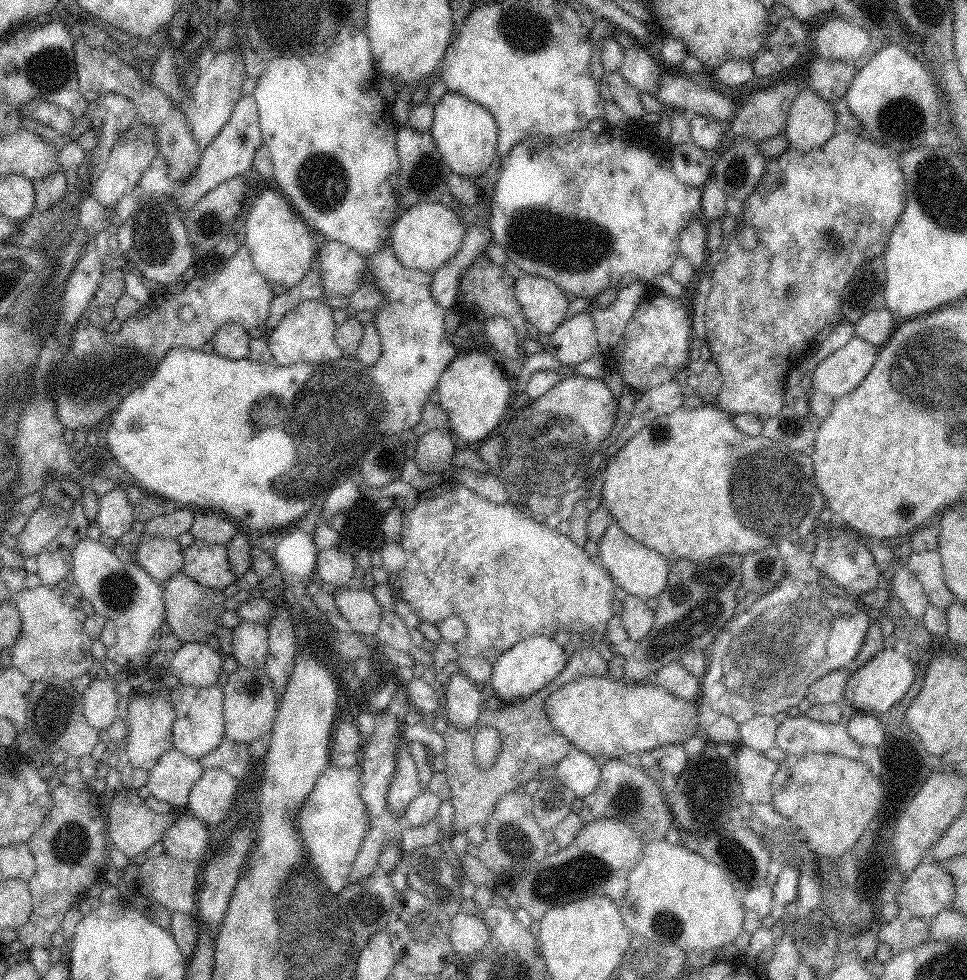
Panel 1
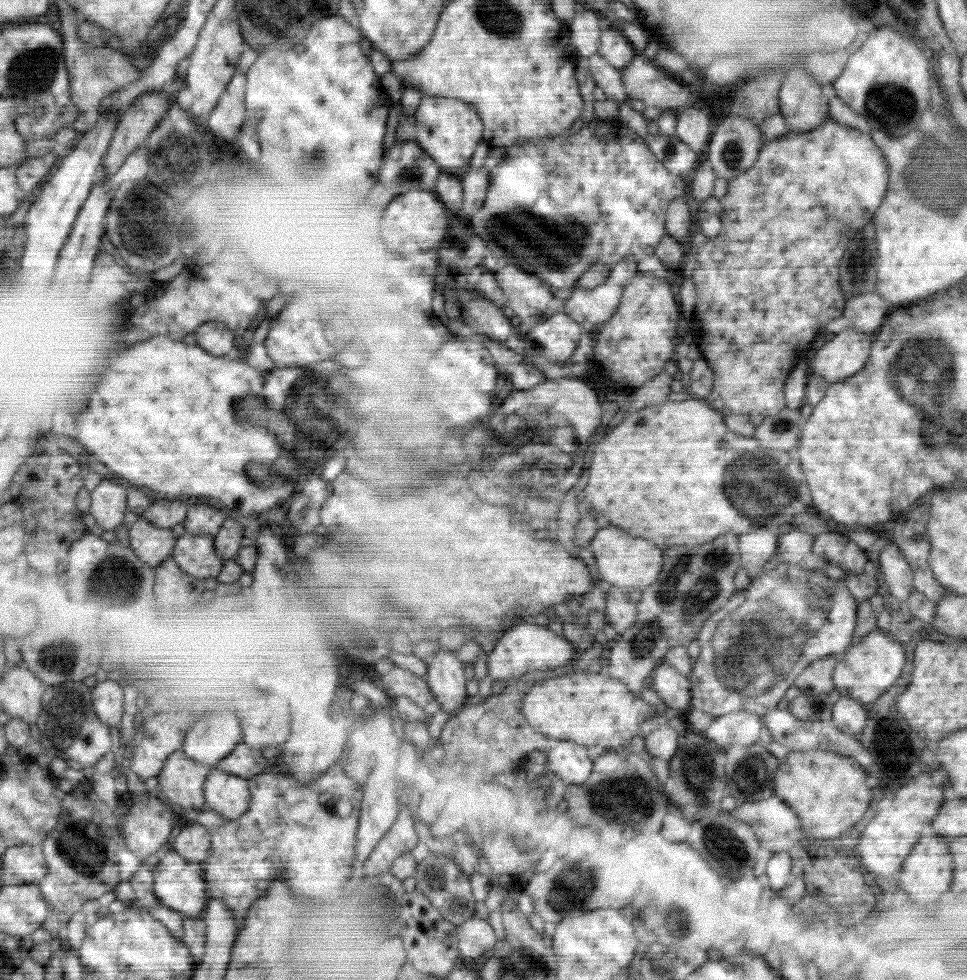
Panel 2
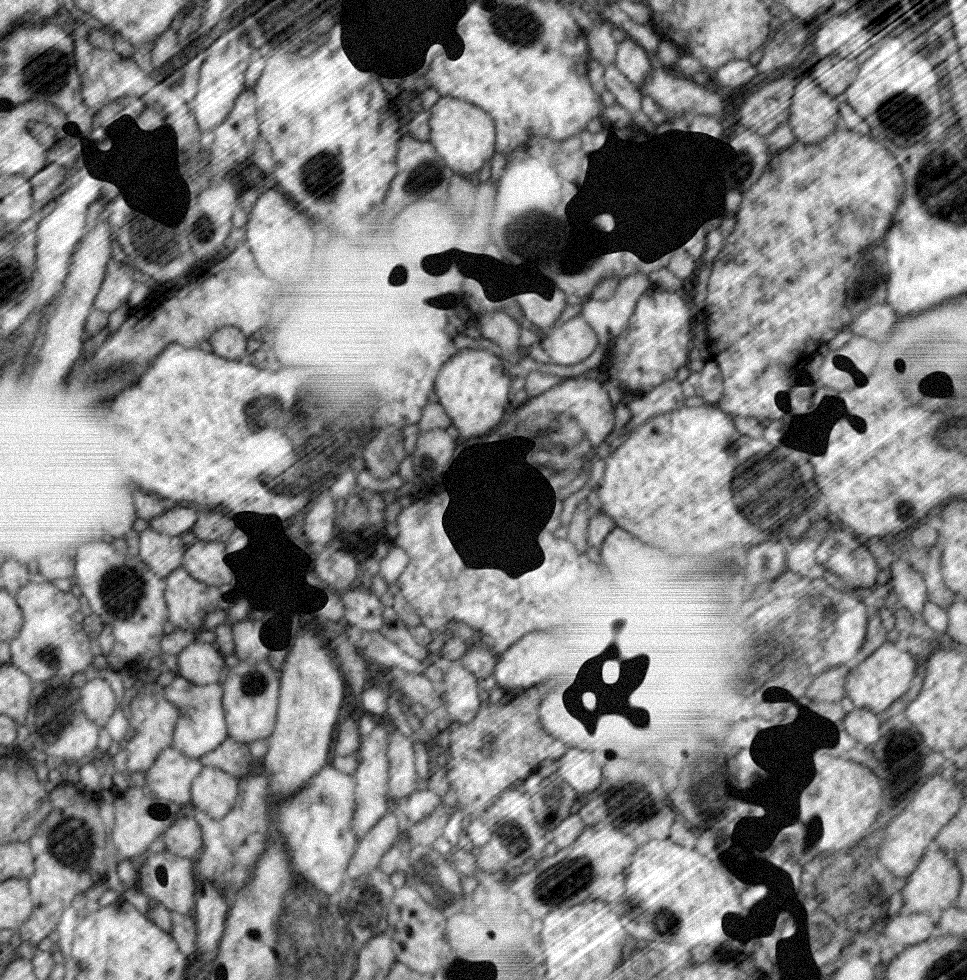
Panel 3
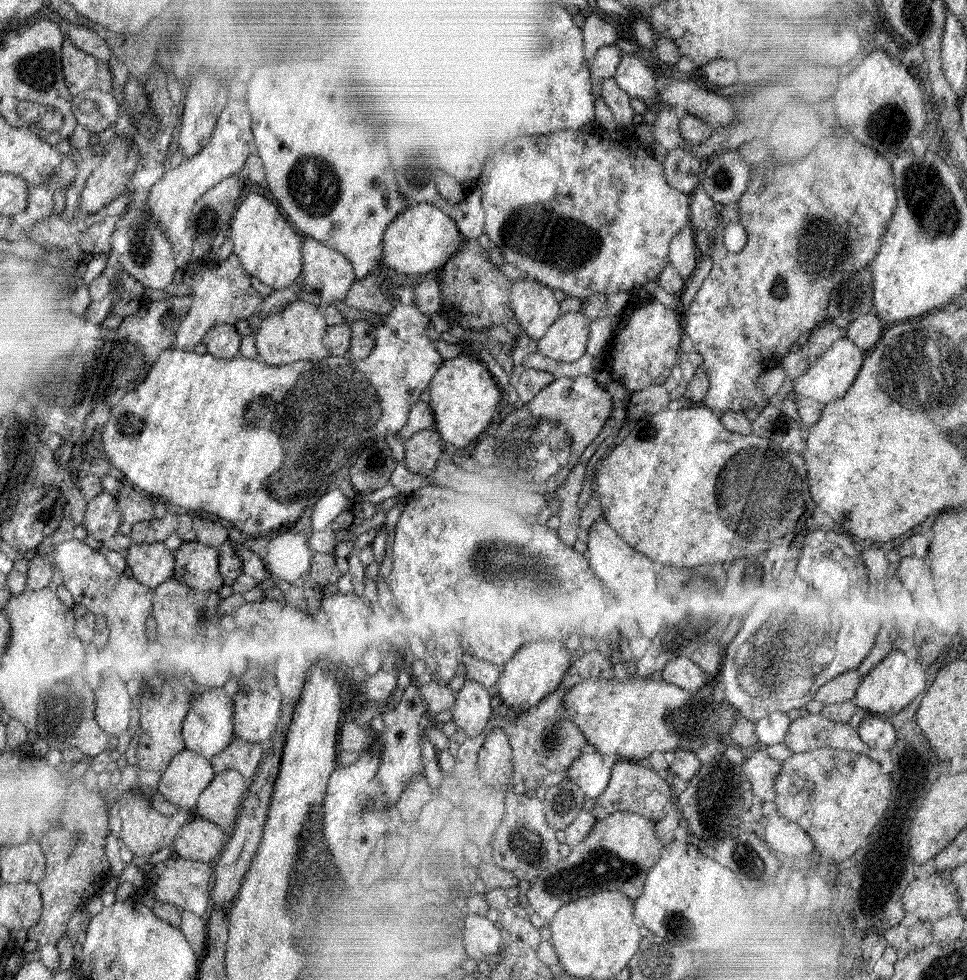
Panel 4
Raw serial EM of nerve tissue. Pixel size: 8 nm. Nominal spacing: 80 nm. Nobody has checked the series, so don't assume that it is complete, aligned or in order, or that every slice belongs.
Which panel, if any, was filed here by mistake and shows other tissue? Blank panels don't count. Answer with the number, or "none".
none

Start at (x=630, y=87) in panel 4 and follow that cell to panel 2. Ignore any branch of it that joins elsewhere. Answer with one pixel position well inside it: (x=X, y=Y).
(x=615, y=48)

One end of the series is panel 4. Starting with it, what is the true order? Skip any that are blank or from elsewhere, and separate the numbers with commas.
4, 1, 3, 2

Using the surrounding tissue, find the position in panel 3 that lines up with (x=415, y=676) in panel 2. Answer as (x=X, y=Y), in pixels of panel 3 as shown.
(x=426, y=681)

